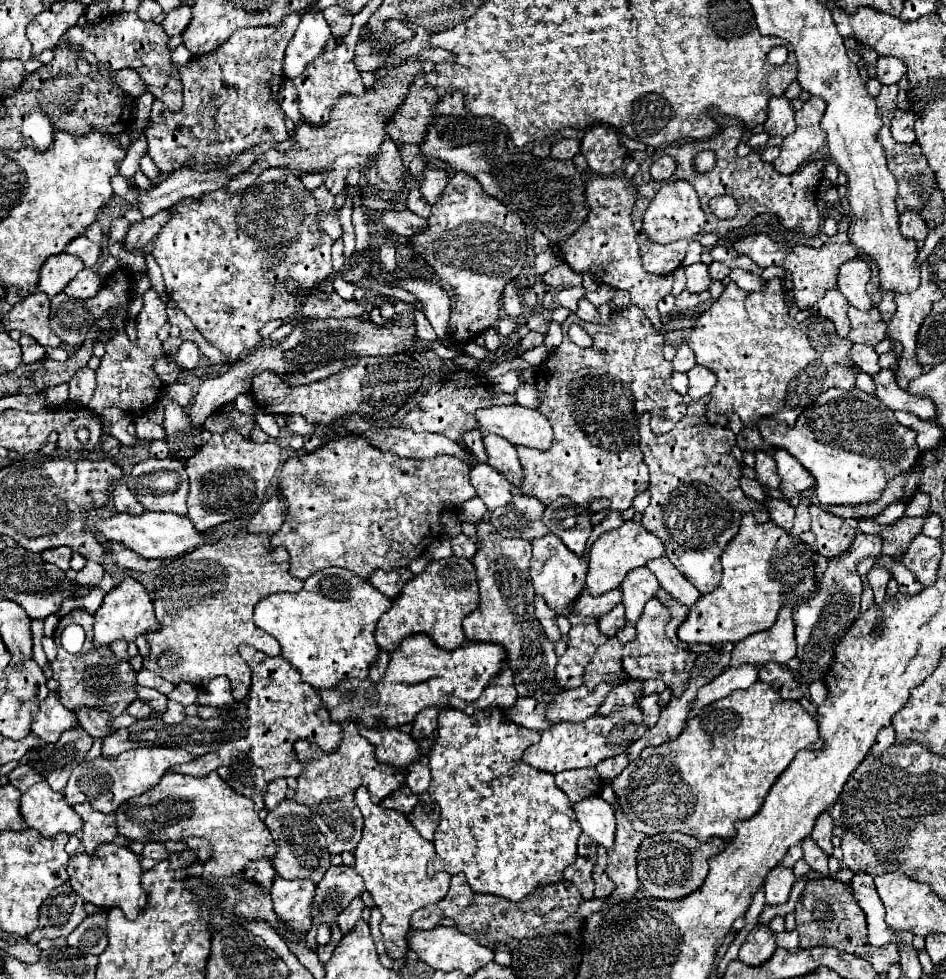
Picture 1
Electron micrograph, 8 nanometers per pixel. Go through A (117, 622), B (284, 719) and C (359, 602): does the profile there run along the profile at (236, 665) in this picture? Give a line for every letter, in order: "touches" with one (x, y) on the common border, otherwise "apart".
A: touches (155, 615)
B: touches (247, 663)
C: touches (260, 627)

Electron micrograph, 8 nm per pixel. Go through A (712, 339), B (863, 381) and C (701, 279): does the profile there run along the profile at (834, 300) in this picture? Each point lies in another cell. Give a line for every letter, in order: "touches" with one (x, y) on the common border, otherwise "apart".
A: touches (823, 317)
B: apart
C: apart

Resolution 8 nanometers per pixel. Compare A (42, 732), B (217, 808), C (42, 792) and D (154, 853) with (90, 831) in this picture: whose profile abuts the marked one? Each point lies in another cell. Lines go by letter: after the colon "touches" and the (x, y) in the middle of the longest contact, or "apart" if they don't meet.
A: apart
B: touches (114, 825)
C: touches (79, 817)
D: apart

